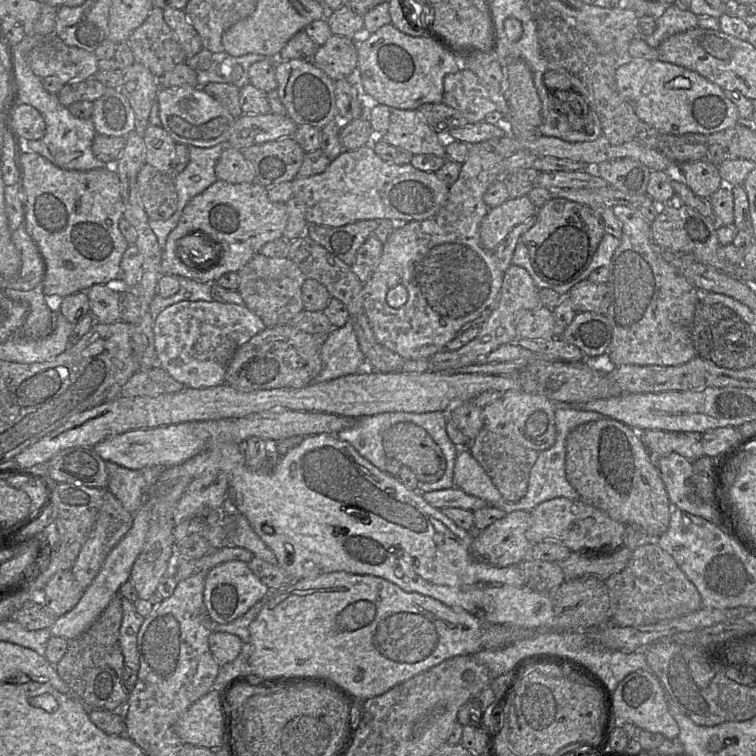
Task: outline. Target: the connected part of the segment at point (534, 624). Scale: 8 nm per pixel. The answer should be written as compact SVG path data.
M322 433L305 437L273 469L248 467L243 443L215 443L181 464L141 469L147 482L147 495L134 514L131 528L109 552L76 606L56 618L49 628L52 636L71 641L89 629L112 598L119 595L120 587L129 580L133 564L142 551L151 526L152 498L169 486L174 486L179 479L191 478L190 484L204 471L223 471L228 475L228 497L235 511L249 521L256 534L274 553L276 564L294 581L314 579L321 574L337 571L373 575L399 586L405 592L430 596L447 606L464 609L479 617L485 624L551 629L554 608L548 593L528 588L517 566L498 568L474 560L469 552L474 530L466 531L458 527L440 509L427 503L419 491L408 489L397 475L389 475L386 471L379 470L350 443L338 439L336 435Z

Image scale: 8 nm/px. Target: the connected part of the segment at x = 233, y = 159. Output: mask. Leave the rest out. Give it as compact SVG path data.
M230 146L222 151L215 166L215 174L218 180L231 184L256 183L254 169L244 158L242 150Z

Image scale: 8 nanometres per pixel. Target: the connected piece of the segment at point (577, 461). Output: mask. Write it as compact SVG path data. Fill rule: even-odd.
M610 418L575 427L566 438L565 473L567 481L577 492L578 499L602 510L611 519L624 525L637 525L653 539L657 539L668 529L672 505L655 460L642 444L638 431Z

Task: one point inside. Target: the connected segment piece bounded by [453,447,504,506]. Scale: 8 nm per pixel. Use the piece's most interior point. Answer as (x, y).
(469, 476)

